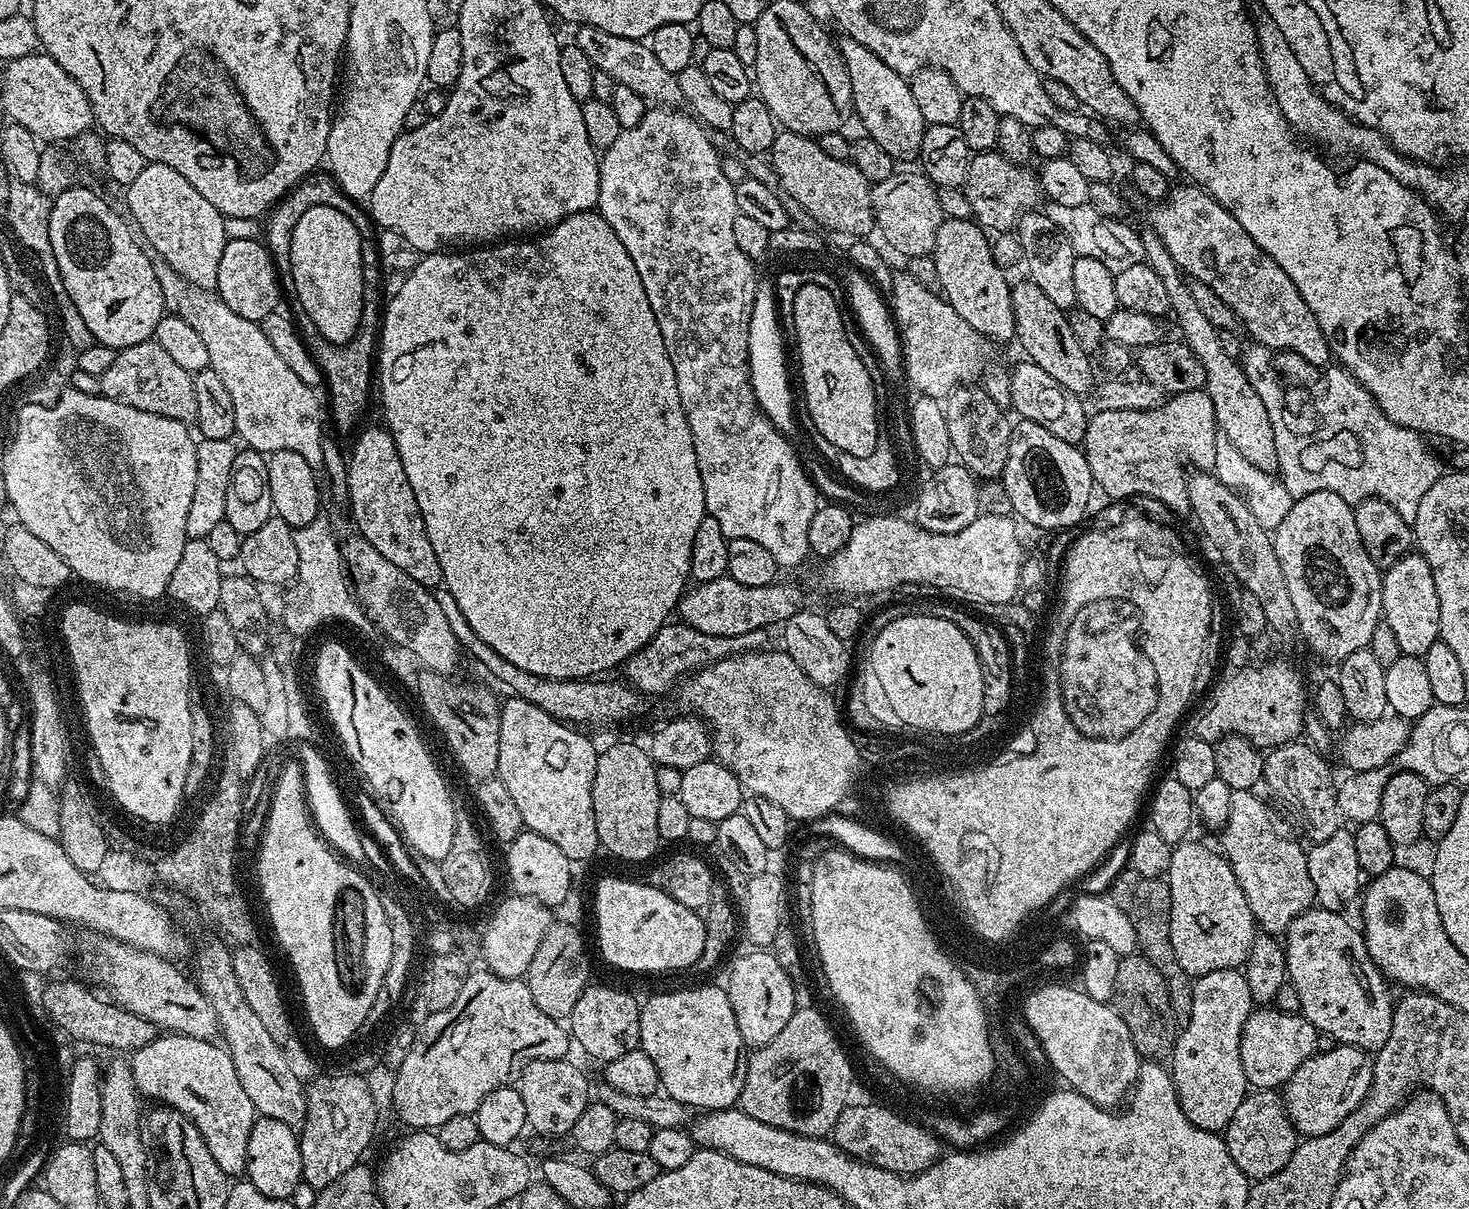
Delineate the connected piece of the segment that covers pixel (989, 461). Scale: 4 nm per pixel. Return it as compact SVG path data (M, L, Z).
M961 386L949 392L943 401L944 417L946 418L946 430L950 430L950 442L955 459L972 471L973 476L981 481L1003 477L1008 447L1012 437L1013 421L1008 421L1005 409L994 406L990 394L986 394L983 386Z

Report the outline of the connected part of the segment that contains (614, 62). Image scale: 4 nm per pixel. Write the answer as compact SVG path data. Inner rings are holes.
M585 24L575 29L574 42L590 58L592 67L598 72L610 74L614 82L622 86L630 86L630 90L642 94L642 98L656 106L680 106L684 104L682 90L678 90L676 73L665 70L654 58L651 47L644 40L618 38L618 34L606 34L606 30L598 30L598 26Z

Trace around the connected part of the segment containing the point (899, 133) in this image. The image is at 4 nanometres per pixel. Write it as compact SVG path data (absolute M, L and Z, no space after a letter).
M841 35L838 47L846 62L846 74L850 74L852 111L855 119L860 119L860 124L864 127L863 131L871 140L878 142L878 146L882 146L882 150L886 150L886 154L890 154L893 160L897 162L915 161L920 155L922 134L926 125L917 104L914 103L911 83L894 70L890 70L890 66L886 66L886 62L882 62L882 58L878 58L878 54L874 54L874 50L866 50L866 46L862 46L862 42L858 42L854 38Z

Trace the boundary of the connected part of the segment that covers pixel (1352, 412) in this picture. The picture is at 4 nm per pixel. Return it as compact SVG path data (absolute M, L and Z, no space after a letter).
M1255 342L1249 343L1249 345L1249 348L1247 345L1243 349L1238 363L1240 369L1246 374L1246 378L1250 378L1250 386L1254 386L1254 390L1258 390L1258 398L1262 398L1262 402L1266 405L1266 414L1270 414L1270 426L1274 426L1274 450L1278 450L1278 476L1284 482L1286 490L1289 491L1291 496L1299 498L1306 494L1314 494L1314 490L1330 490L1330 494L1338 494L1338 498L1342 498L1347 504L1353 506L1359 504L1362 500L1367 500L1369 496L1376 496L1382 502L1390 502L1390 506L1394 506L1394 510L1398 510L1398 514L1402 514L1404 520L1415 521L1418 514L1418 505L1422 503L1426 490L1430 490L1430 486L1434 486L1434 482L1438 482L1438 478L1442 475L1439 458L1428 449L1427 442L1429 443L1429 441L1421 433L1410 430L1406 426L1398 426L1393 420L1386 418L1386 414L1376 405L1373 396L1349 372L1345 372L1343 367L1329 367L1327 369L1329 372L1325 376L1323 373L1307 390L1303 387L1285 386L1281 383L1280 373L1276 371L1273 349Z

